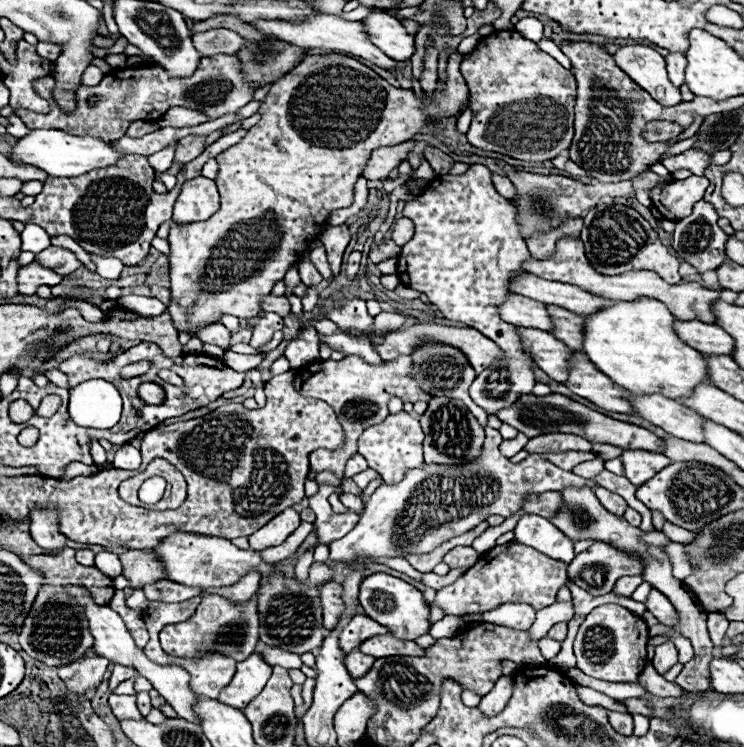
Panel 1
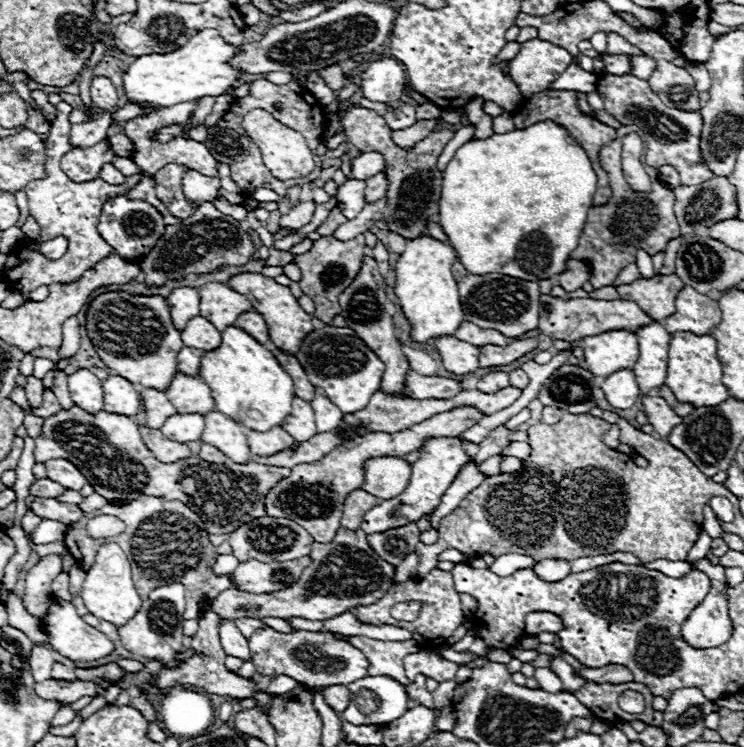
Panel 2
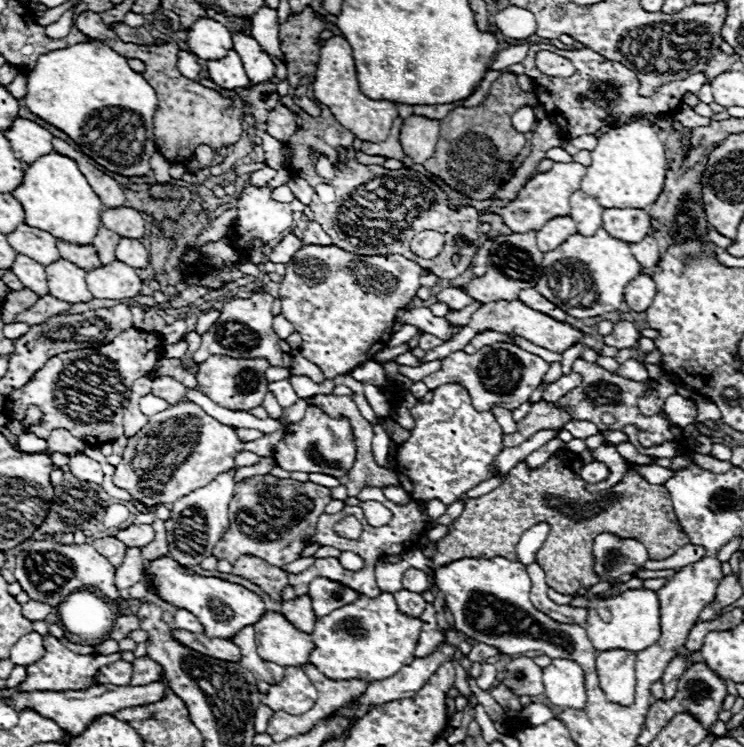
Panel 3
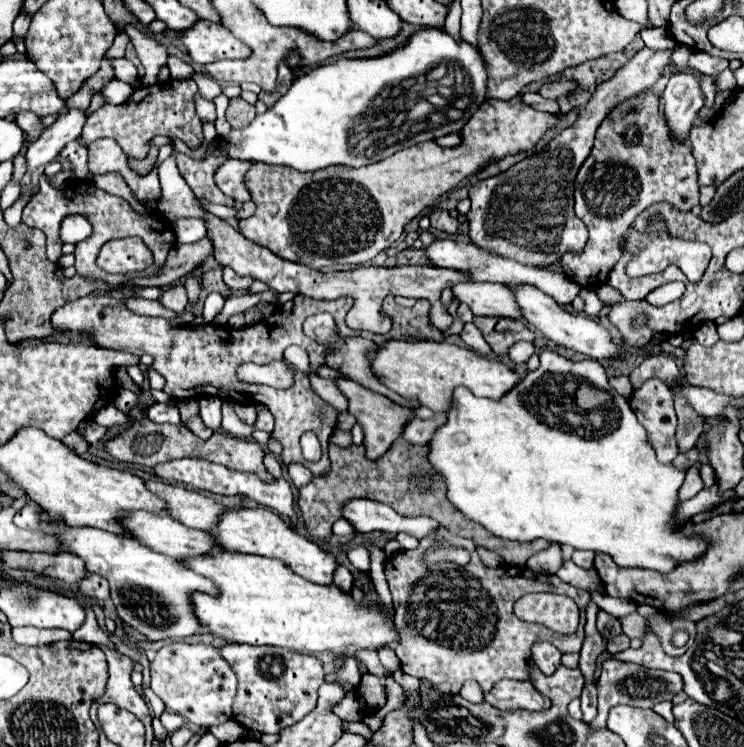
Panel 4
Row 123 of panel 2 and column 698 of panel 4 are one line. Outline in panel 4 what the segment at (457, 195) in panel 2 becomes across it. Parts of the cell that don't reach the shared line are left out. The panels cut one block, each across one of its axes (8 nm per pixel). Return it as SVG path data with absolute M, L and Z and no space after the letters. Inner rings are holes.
M544 350L540 354L540 366L532 372L528 372L512 390L508 390L500 400L492 398L476 398L468 388L454 388L450 408L446 410L446 422L436 428L432 440L428 442L428 462L436 470L436 474L446 484L446 498L454 508L458 508L466 518L482 524L486 530L490 530L494 536L506 538L506 540L520 540L530 542L534 538L544 538L548 542L558 544L570 544L578 550L594 550L604 552L614 558L614 562L622 566L640 566L650 568L658 572L670 572L670 568L692 560L700 556L700 552L706 550L706 542L700 538L688 538L678 532L678 526L674 526L672 514L676 510L676 492L684 482L684 470L676 470L672 464L658 464L654 456L654 448L646 440L646 430L638 424L632 408L628 402L610 386L604 366L598 360L568 360L560 356L558 352Z

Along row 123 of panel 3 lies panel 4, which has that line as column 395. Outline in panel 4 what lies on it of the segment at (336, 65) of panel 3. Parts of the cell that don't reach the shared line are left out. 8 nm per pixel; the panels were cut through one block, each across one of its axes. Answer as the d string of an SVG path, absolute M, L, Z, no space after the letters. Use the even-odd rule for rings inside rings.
M386 340L378 344L376 350L378 352L368 354L374 376L402 398L418 400L420 406L428 406L434 412L446 412L454 386L466 386L474 396L498 398L520 380L520 374L510 370L506 364L448 342Z

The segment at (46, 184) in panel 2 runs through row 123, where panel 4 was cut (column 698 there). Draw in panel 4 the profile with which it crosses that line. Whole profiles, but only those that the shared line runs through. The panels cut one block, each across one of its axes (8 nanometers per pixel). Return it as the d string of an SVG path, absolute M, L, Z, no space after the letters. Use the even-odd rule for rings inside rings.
M694 52L688 60L688 64L704 74L710 74L710 76L718 76L722 70L728 68L728 60L726 58L716 58L716 56L710 56L710 54L704 54L704 52Z

